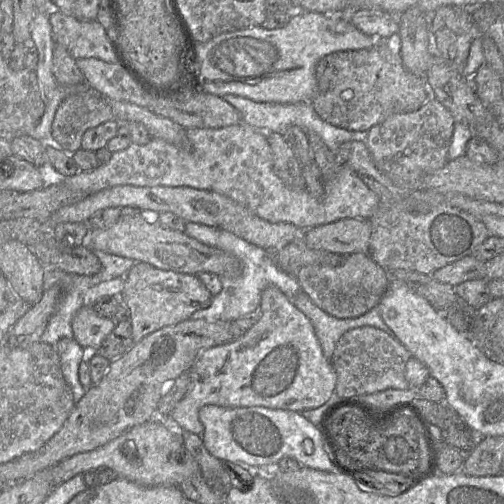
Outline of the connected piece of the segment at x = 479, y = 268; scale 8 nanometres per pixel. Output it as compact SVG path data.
M471 256L450 263L431 274L435 280L452 287L475 279L485 279L485 263Z

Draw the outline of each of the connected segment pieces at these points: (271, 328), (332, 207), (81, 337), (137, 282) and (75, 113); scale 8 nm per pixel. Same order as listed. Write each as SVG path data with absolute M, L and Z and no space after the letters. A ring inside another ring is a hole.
M268 286L261 292L260 310L260 319L251 328L245 331L242 336L234 341L207 348L197 356L195 362L187 371L191 379L189 390L185 396L177 403L169 416L169 420L171 421L171 424L174 425L174 427L179 427L182 430L189 431L202 437L204 433L204 426L201 423L198 414L199 410L203 406L210 404L229 408L261 406L271 409L283 409L302 412L303 410L318 408L330 399L331 395L335 392L337 381L336 372L331 361L324 356L321 345L316 337L310 320L293 305L293 303L280 291L280 289L275 286Z
M240 123L223 128L188 128L187 136L192 143L192 150L185 151L159 138L152 138L145 145L131 143L122 151L112 153L110 161L90 172L78 172L64 180L69 188L92 195L116 186L135 187L190 187L222 194L247 208L260 219L269 223L288 223L300 232L327 225L338 220L354 218L368 220L377 210L380 200L357 174L346 165L340 165L333 178L324 181L324 196L313 198L306 188L298 189L286 185L273 170L273 157L266 136L256 132L250 125Z
M82 306L72 320L73 338L85 352L95 352L114 329L114 319L99 317L92 306Z
M135 263L122 279L123 291L119 296L119 300L130 312L129 322L134 344L163 327L173 326L190 319L194 312L206 309L213 297L197 276L160 270L147 263Z
M83 85L66 90L52 125L51 143L68 154L74 154L81 149L82 137L87 130L114 119L112 108L107 99L111 98L103 97L101 94L93 91L91 87Z

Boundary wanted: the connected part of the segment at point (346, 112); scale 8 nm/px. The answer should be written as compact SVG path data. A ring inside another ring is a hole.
M377 39L375 45L369 49L340 51L325 56L318 62L315 76L317 89L310 104L324 121L348 131L369 131L390 115L414 112L427 100L434 98L430 95L425 76L405 69L400 52L390 39Z

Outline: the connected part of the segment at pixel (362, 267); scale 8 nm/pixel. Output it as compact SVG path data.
M353 253L335 267L309 265L296 276L301 290L325 313L338 318L357 318L375 308L388 286L388 275L367 254Z

